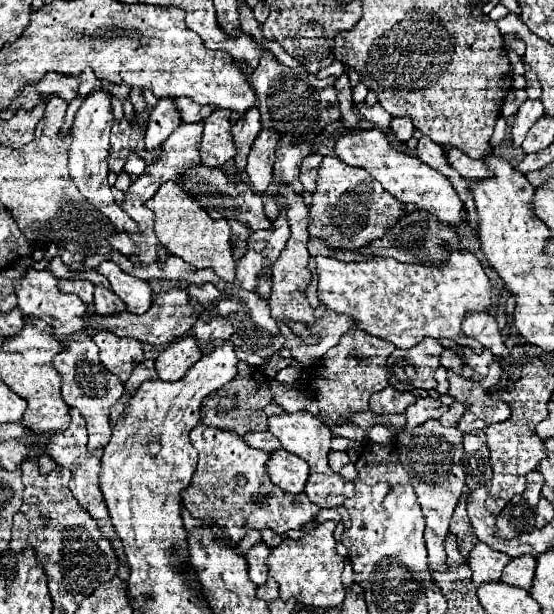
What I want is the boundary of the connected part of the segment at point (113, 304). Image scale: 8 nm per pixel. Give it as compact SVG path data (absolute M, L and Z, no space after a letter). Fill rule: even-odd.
M96 288L96 296L94 296L94 312L100 316L108 316L108 314L118 314L126 310L126 306L122 304L122 300L118 300L118 296L114 296L108 288Z

